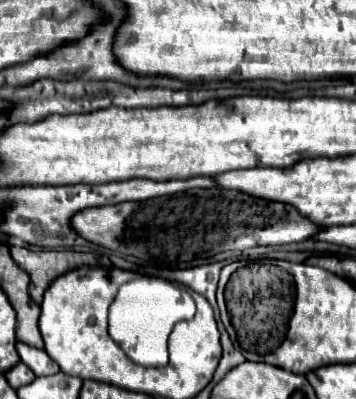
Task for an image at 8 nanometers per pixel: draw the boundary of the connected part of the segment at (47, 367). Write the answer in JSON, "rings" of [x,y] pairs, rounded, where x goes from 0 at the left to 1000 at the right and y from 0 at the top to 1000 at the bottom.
{"rings":[[[48,857],[48,887],[98,932],[98,942],[149,942],[166,932],[166,917],[138,897],[126,877],[87,872],[65,857]]]}

